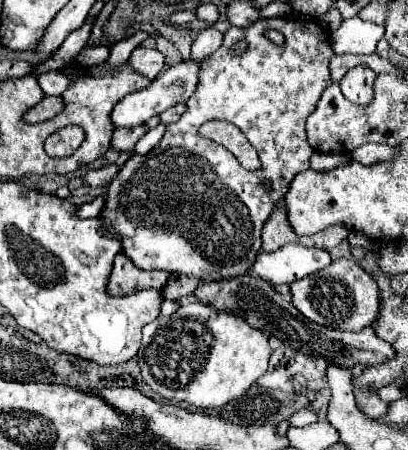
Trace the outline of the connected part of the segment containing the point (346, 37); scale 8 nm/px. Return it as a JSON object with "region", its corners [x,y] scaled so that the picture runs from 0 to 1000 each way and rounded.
{"region":[[[875,36],[841,44],[811,76],[811,102],[826,120],[914,120],[924,93],[939,84],[944,58],[890,49]]]}

